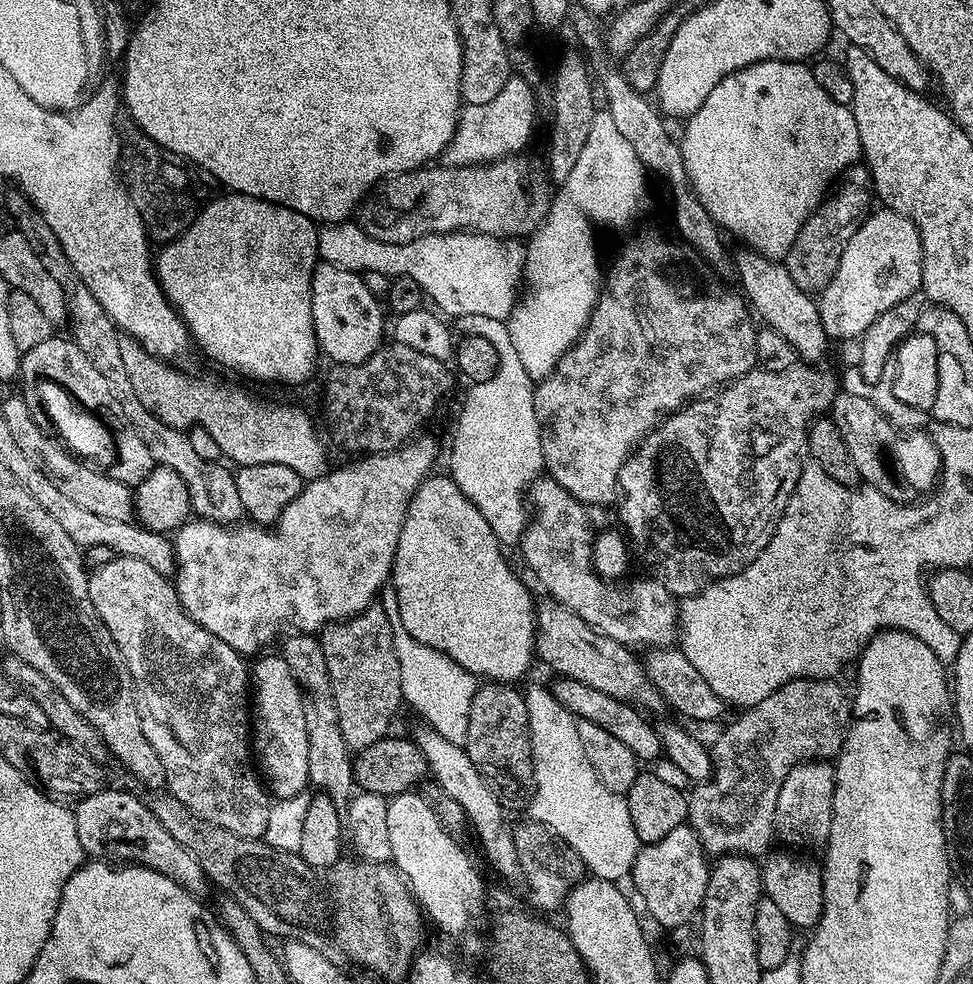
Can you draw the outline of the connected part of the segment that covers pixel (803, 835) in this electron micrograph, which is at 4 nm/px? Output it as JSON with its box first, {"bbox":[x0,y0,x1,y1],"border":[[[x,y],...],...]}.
{"bbox":[775,758,836,846],"border":[[[817,758],[801,761],[783,780],[775,807],[777,839],[794,846],[818,846],[827,843],[833,822],[833,794],[836,789],[835,765]]]}

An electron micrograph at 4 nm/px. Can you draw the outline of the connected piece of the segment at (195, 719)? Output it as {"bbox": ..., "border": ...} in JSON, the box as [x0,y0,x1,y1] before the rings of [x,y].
{"bbox":[88,554,272,840],"border":[[[118,554],[112,561],[95,569],[89,575],[88,589],[90,590],[90,602],[94,602],[94,610],[98,610],[106,630],[110,630],[110,634],[128,667],[132,688],[136,691],[136,705],[142,722],[142,734],[146,734],[146,742],[150,742],[150,746],[154,746],[158,758],[162,758],[167,791],[171,792],[174,798],[178,798],[178,802],[182,802],[182,806],[190,806],[190,810],[194,810],[194,814],[206,818],[206,822],[214,822],[214,826],[222,826],[234,834],[245,836],[251,840],[263,837],[272,804],[270,803],[270,793],[254,767],[254,753],[250,747],[250,668],[247,663],[244,665],[245,657],[230,646],[226,646],[226,642],[222,642],[222,638],[210,634],[201,624],[191,620],[187,612],[184,611],[184,607],[180,605],[180,599],[176,597],[173,581],[167,575],[159,573],[154,566],[148,566],[146,562],[140,561],[136,557]]]}

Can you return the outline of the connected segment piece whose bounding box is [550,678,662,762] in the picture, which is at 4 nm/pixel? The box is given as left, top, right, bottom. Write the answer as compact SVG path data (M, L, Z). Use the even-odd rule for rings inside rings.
M556 678L556 681L550 684L550 691L552 697L563 708L567 708L573 716L594 722L594 726L602 726L602 730L606 730L608 734L614 734L618 742L622 742L624 746L630 746L637 761L661 759L661 733L656 728L652 729L651 722L647 720L649 717L641 709L622 702L618 698L612 698L610 694L604 694L602 690L596 690L594 686L588 686L586 682L569 678Z

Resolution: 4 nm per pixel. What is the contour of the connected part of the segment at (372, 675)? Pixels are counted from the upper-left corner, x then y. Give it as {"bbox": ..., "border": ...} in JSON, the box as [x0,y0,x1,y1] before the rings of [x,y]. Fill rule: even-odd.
{"bbox":[318,604,403,751],"border":[[[371,604],[359,616],[325,624],[318,639],[331,678],[339,732],[351,751],[360,751],[389,735],[394,716],[403,703],[401,667],[393,649],[392,623],[383,607]]]}

